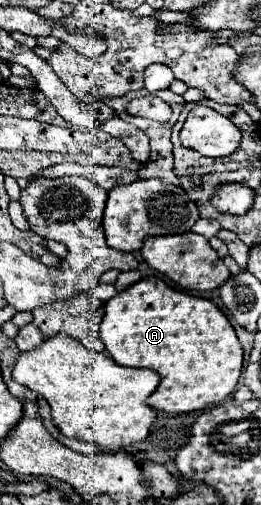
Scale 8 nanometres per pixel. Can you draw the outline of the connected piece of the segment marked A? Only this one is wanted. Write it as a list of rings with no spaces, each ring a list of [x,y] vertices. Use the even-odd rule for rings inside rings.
[[[160,278],[140,280],[110,298],[104,306],[100,336],[108,354],[120,366],[152,368],[160,374],[160,386],[156,388],[154,396],[148,398],[148,406],[154,410],[184,414],[216,406],[234,392],[242,372],[242,346],[224,312],[214,302],[174,290]]]

